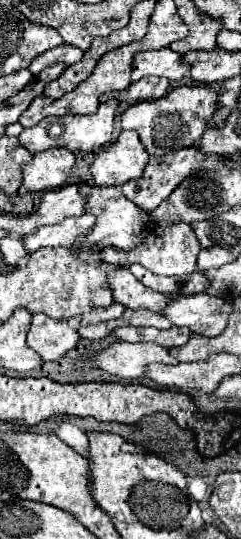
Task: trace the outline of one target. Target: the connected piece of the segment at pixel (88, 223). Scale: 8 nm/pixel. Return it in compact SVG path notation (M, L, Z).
M84 213L80 217L64 219L64 223L42 227L34 235L24 235L22 243L28 253L38 251L40 247L70 247L76 241L76 237L88 233L92 225L94 225L94 215Z

